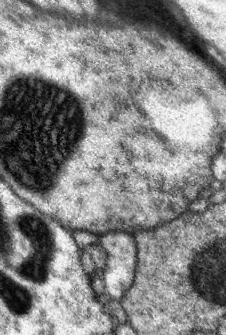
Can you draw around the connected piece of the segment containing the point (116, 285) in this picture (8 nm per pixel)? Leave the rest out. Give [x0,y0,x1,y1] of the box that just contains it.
[99,232,138,300]

